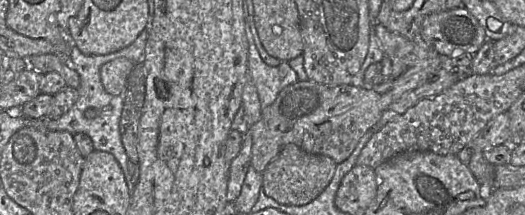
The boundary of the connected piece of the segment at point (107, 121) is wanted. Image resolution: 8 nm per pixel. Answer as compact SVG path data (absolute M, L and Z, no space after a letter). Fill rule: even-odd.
M148 16L148 18L149 24L146 25L137 39L131 45L117 52L106 55L85 55L78 49L76 45L71 46L69 49L69 59L67 60L71 64L72 68L78 73L80 78L80 84L77 88L79 93L77 101L68 112L63 114L58 119L49 119L45 117L42 120L33 120L30 124L28 124L33 126L44 126L45 129L50 131L66 131L72 135L76 133L88 135L92 140L95 150L108 152L115 157L123 171L130 195L132 195L134 191L134 184L131 182L131 175L127 169L129 159L122 144L119 128L127 88L125 87L118 96L113 96L107 93L101 82L100 68L103 64L121 57L127 58L135 64L137 62L142 62L146 41L153 25L154 16ZM89 108L96 110L96 116L92 119L88 119L84 116L85 111Z

